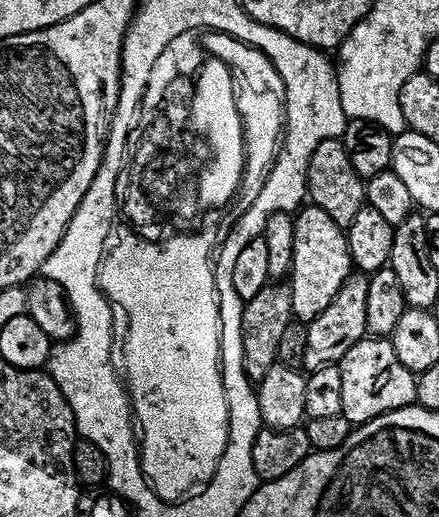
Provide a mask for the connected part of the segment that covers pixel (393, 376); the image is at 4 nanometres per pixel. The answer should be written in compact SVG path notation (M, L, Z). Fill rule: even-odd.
M364 338L360 342L356 342L356 346L352 346L348 350L348 354L344 354L344 358L338 361L337 365L343 389L341 415L348 418L351 426L363 424L380 414L391 412L397 408L411 407L417 401L416 386L418 382L415 373L410 372L408 366L404 366L404 362L400 362L400 358L396 358L396 350L389 339Z

